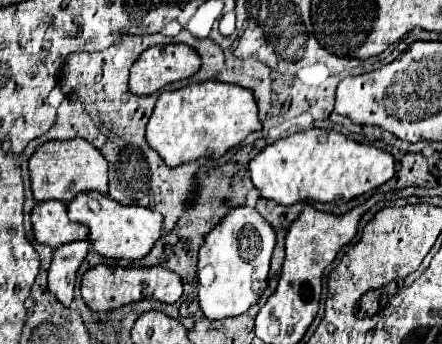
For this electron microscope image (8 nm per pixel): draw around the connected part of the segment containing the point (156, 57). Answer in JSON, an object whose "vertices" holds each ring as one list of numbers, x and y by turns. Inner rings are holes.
{"vertices":[[183,43,155,45,133,63,129,89,137,95,151,95,169,83,195,75,199,67,201,57,193,47]]}

